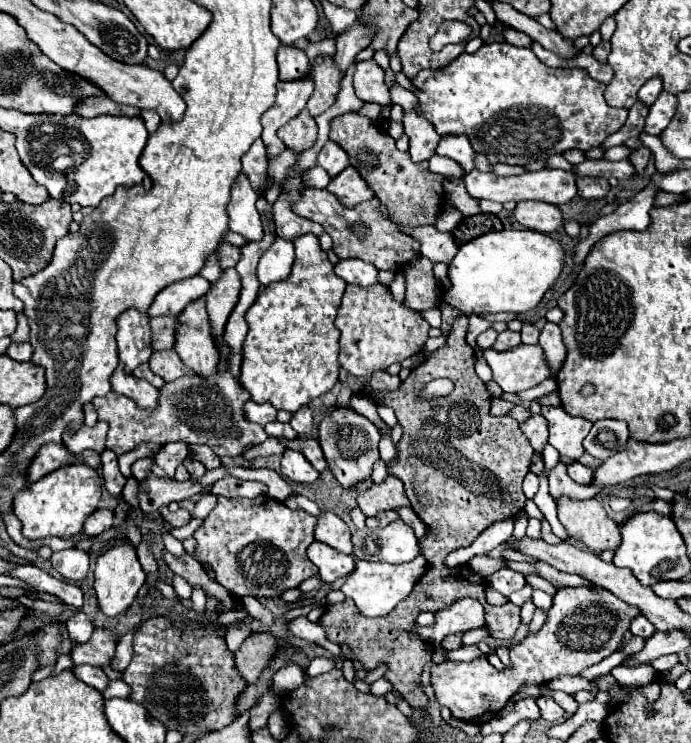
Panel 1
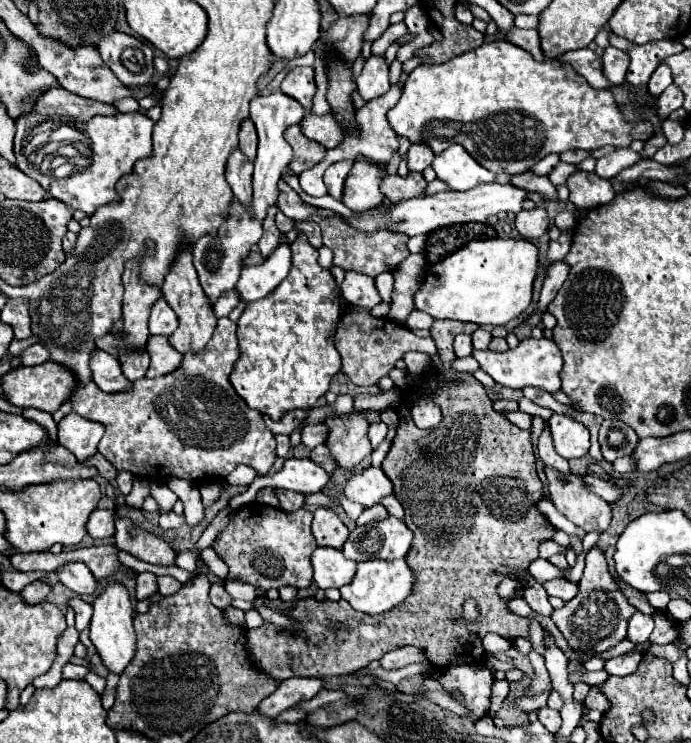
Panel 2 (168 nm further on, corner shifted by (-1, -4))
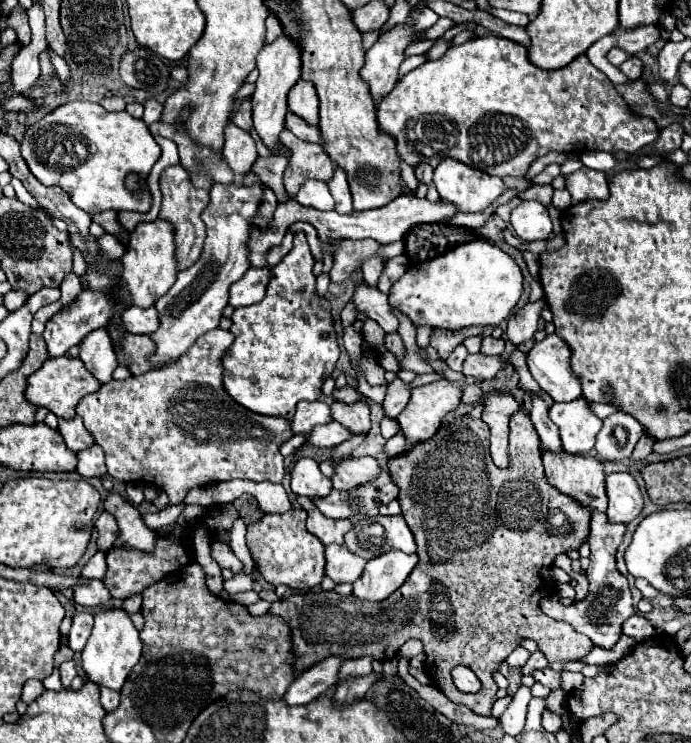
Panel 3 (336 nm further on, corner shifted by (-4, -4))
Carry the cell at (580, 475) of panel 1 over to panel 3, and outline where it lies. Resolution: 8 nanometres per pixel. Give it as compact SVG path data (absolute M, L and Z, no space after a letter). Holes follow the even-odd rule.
M611 473L607 475L605 483L609 497L607 519L611 523L633 521L643 507L643 495L639 491L637 481L629 473Z

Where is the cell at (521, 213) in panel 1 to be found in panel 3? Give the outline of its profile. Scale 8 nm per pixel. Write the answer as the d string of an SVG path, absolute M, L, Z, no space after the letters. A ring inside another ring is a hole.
M523 201L511 213L511 225L519 239L523 241L537 241L547 239L553 231L553 223L549 211L539 201Z

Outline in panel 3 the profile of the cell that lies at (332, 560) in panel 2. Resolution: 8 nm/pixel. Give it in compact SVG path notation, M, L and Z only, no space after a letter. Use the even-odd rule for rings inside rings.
M327 545L325 547L325 575L335 583L353 583L365 567L365 559L353 555L347 547Z

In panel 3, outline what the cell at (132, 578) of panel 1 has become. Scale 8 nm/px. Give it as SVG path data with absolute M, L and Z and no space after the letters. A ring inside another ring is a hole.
M105 609L105 611L95 613L95 625L83 649L81 667L85 669L89 681L119 691L123 687L123 681L131 673L133 665L137 665L141 657L141 647L143 645L139 639L139 631L131 623L129 615L123 613L123 609Z

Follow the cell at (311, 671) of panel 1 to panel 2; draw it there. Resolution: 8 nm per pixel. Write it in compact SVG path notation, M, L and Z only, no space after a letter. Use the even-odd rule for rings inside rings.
M316 677L284 679L280 681L278 689L258 705L258 711L274 719L282 711L298 705L300 701L312 699L320 689L322 689L322 679L316 679Z

